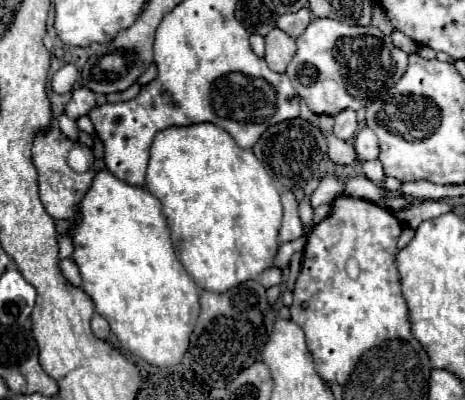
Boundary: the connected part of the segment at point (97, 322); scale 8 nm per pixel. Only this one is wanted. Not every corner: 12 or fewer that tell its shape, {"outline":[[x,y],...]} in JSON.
{"outline":[[92,317],[92,333],[106,341],[110,335],[108,321]]}

